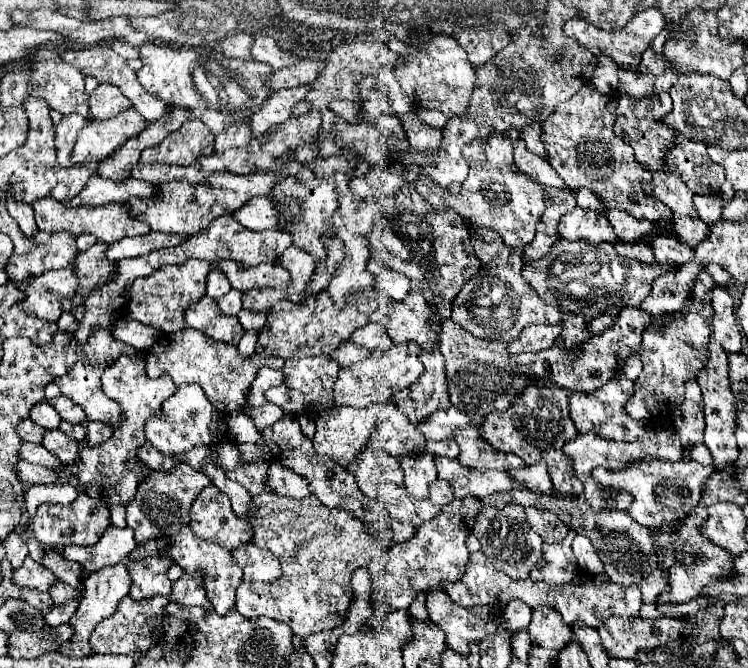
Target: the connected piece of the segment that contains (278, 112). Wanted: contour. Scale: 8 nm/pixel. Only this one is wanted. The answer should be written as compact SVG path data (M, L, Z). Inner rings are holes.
M298 86L298 88L288 88L288 90L276 90L266 104L262 104L262 108L258 112L254 112L252 116L252 134L254 136L266 136L268 128L272 124L282 124L290 118L294 104L298 104L306 92L310 90L310 86Z

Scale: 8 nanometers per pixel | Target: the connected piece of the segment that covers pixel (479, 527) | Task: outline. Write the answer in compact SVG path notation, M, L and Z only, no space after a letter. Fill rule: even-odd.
M506 504L502 508L482 508L482 512L478 514L478 520L474 522L474 528L472 532L476 534L476 538L480 540L482 544L482 552L488 556L488 560L492 562L494 568L506 572L510 578L528 578L530 574L530 568L534 568L542 556L542 538L526 524L526 514L524 514L524 508L518 506L518 504Z

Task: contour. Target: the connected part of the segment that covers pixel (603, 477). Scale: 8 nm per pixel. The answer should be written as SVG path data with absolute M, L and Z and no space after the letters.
M634 460L630 462L626 468L620 468L618 472L610 472L606 468L594 468L594 480L598 480L598 484L602 484L602 488L606 488L606 492L614 492L614 488L618 490L626 490L634 496L634 506L628 508L628 514L642 526L648 528L658 528L662 522L676 522L676 520L684 520L688 516L688 512L700 502L702 498L702 486L704 482L710 478L710 474L714 472L712 466L702 466L694 460L678 460L678 462L660 462L660 460Z

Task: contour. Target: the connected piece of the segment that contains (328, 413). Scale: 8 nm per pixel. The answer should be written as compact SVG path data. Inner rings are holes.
M372 402L372 406L366 408L348 408L348 406L330 406L320 416L316 416L316 436L314 436L314 448L318 454L326 454L332 460L336 460L340 466L348 468L350 462L354 462L356 454L364 448L364 444L370 440L376 420L378 420L378 408L386 402Z

